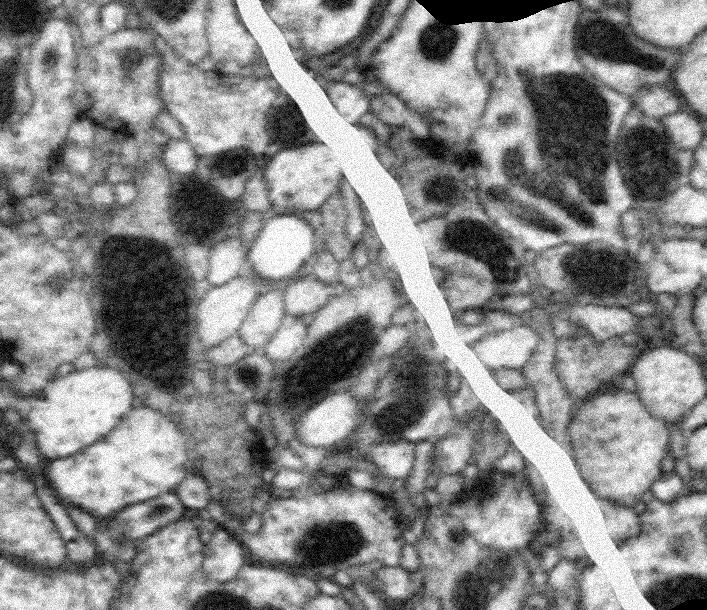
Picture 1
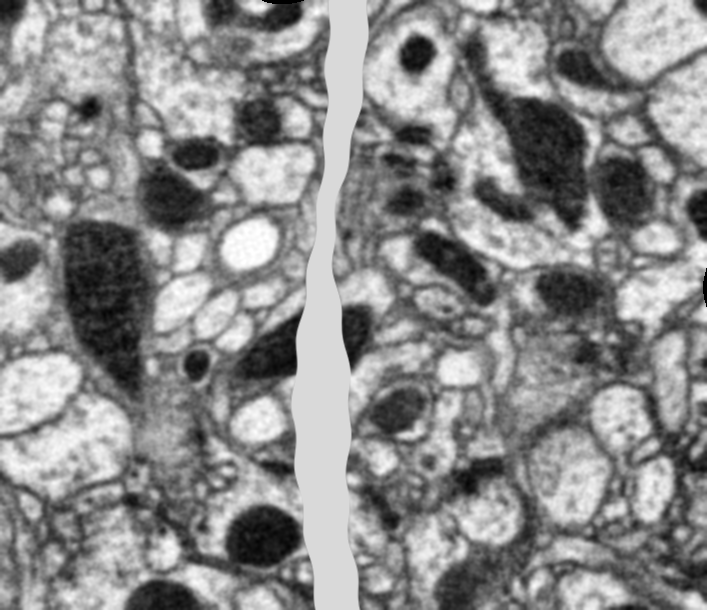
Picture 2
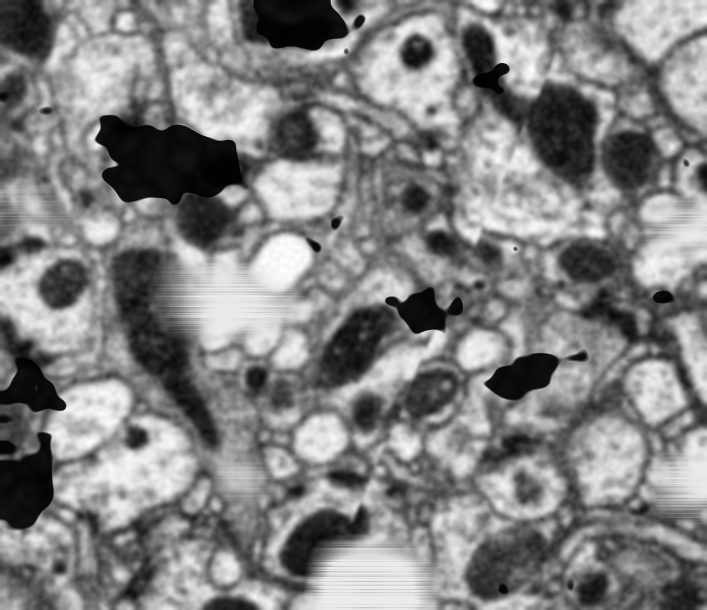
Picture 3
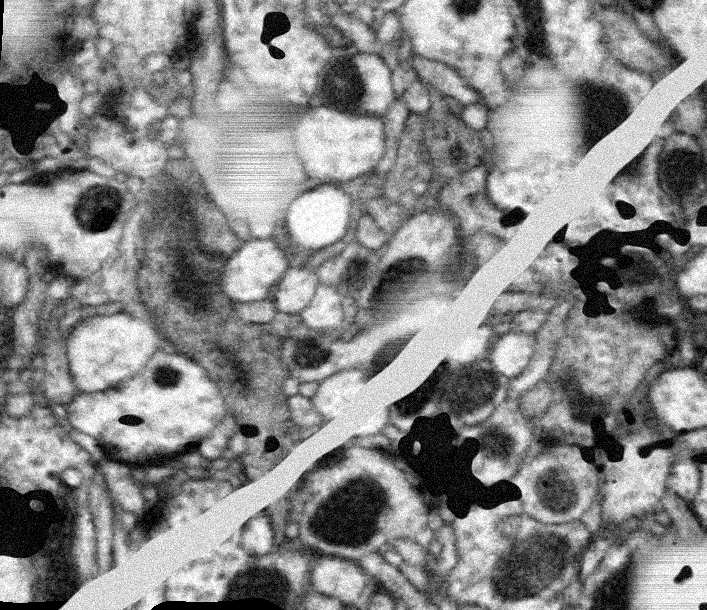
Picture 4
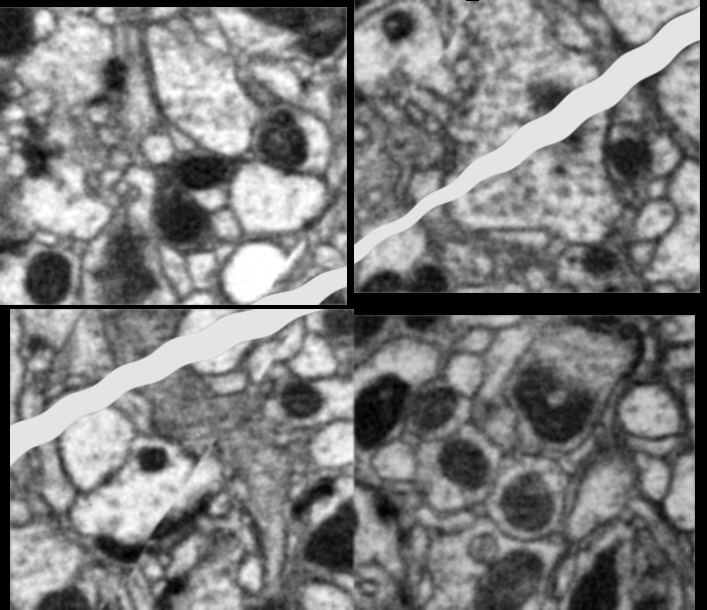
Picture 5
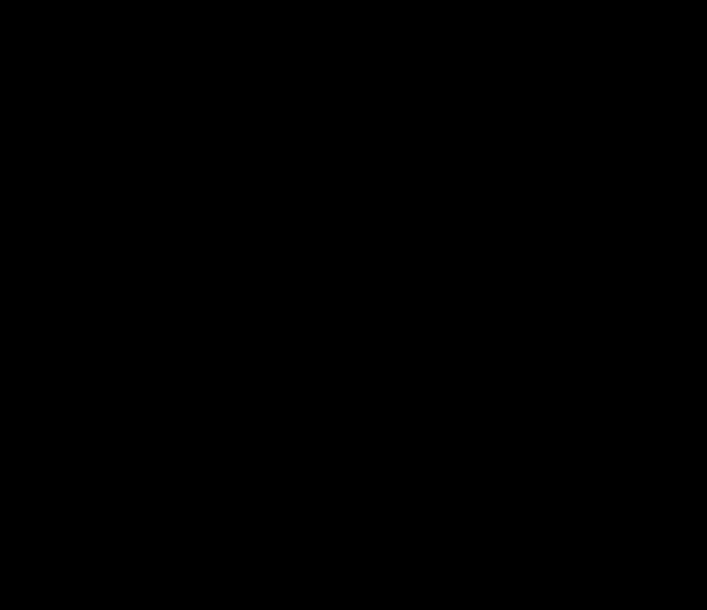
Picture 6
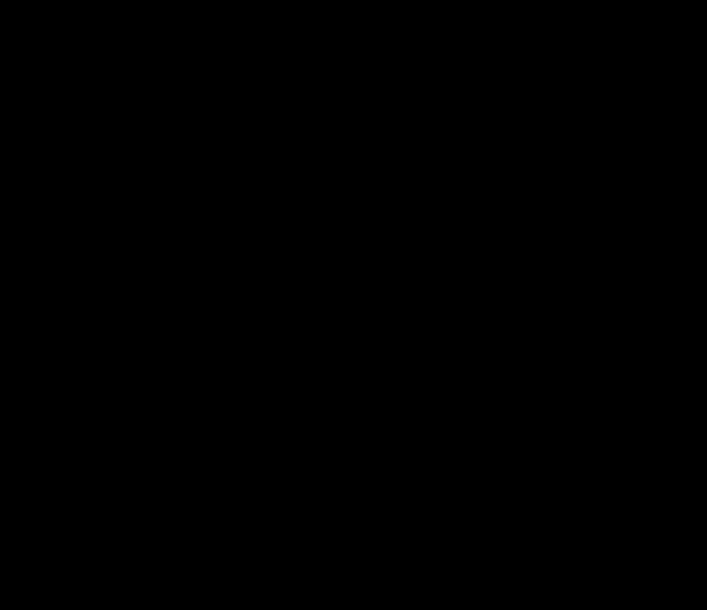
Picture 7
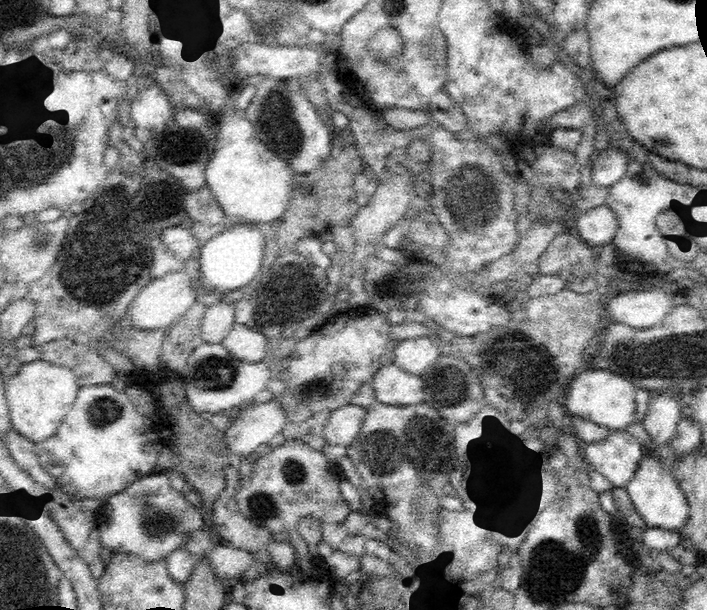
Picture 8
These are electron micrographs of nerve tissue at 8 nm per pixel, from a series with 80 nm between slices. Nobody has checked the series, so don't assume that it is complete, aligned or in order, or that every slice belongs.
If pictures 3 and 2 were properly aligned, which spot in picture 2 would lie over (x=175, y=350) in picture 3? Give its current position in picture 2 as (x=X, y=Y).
(x=123, y=332)

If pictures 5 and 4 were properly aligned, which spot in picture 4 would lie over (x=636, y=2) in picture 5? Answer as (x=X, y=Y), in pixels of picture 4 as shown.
(x=693, y=23)

